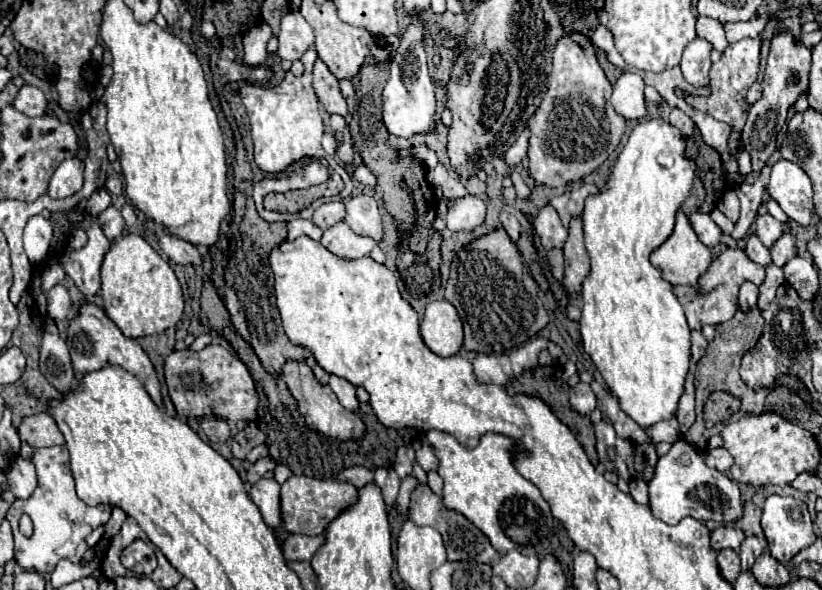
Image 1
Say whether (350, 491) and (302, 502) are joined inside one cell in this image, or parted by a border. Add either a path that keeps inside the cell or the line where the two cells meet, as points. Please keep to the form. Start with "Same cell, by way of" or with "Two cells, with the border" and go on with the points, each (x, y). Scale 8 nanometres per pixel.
Same cell, by way of (307, 507)

